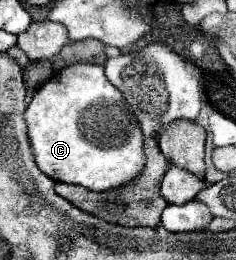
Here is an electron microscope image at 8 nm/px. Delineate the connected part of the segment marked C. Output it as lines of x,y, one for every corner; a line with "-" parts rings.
76,63
56,73
36,91
26,109
26,123
34,161
54,181
106,191
132,181
142,171
144,135
138,119
106,79
102,65

